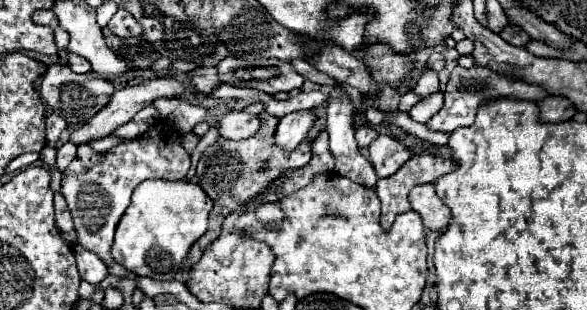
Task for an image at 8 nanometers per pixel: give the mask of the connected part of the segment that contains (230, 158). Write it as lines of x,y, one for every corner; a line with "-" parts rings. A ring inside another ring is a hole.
261,113
263,121
259,131
249,137
249,139
241,139
241,141
229,141
229,139
219,139
217,143
209,145
201,159
199,159
199,167
197,167
197,177
199,177
199,185
203,187
203,191
213,199
213,209
209,213
209,229
207,233
191,247
189,255
185,257
185,261
181,263
181,269
195,265
201,259
203,249
215,241
221,233
221,223
225,219
227,213
231,213
233,209
237,209
239,203
251,199
253,195
257,195
269,181
273,181
275,177
279,177
283,171
293,169
293,167
301,167
309,161
311,157
311,149
305,141
305,145
299,145
293,151
283,151
277,149
273,145
273,133
275,133
275,125
279,123
279,117
273,117
269,113

